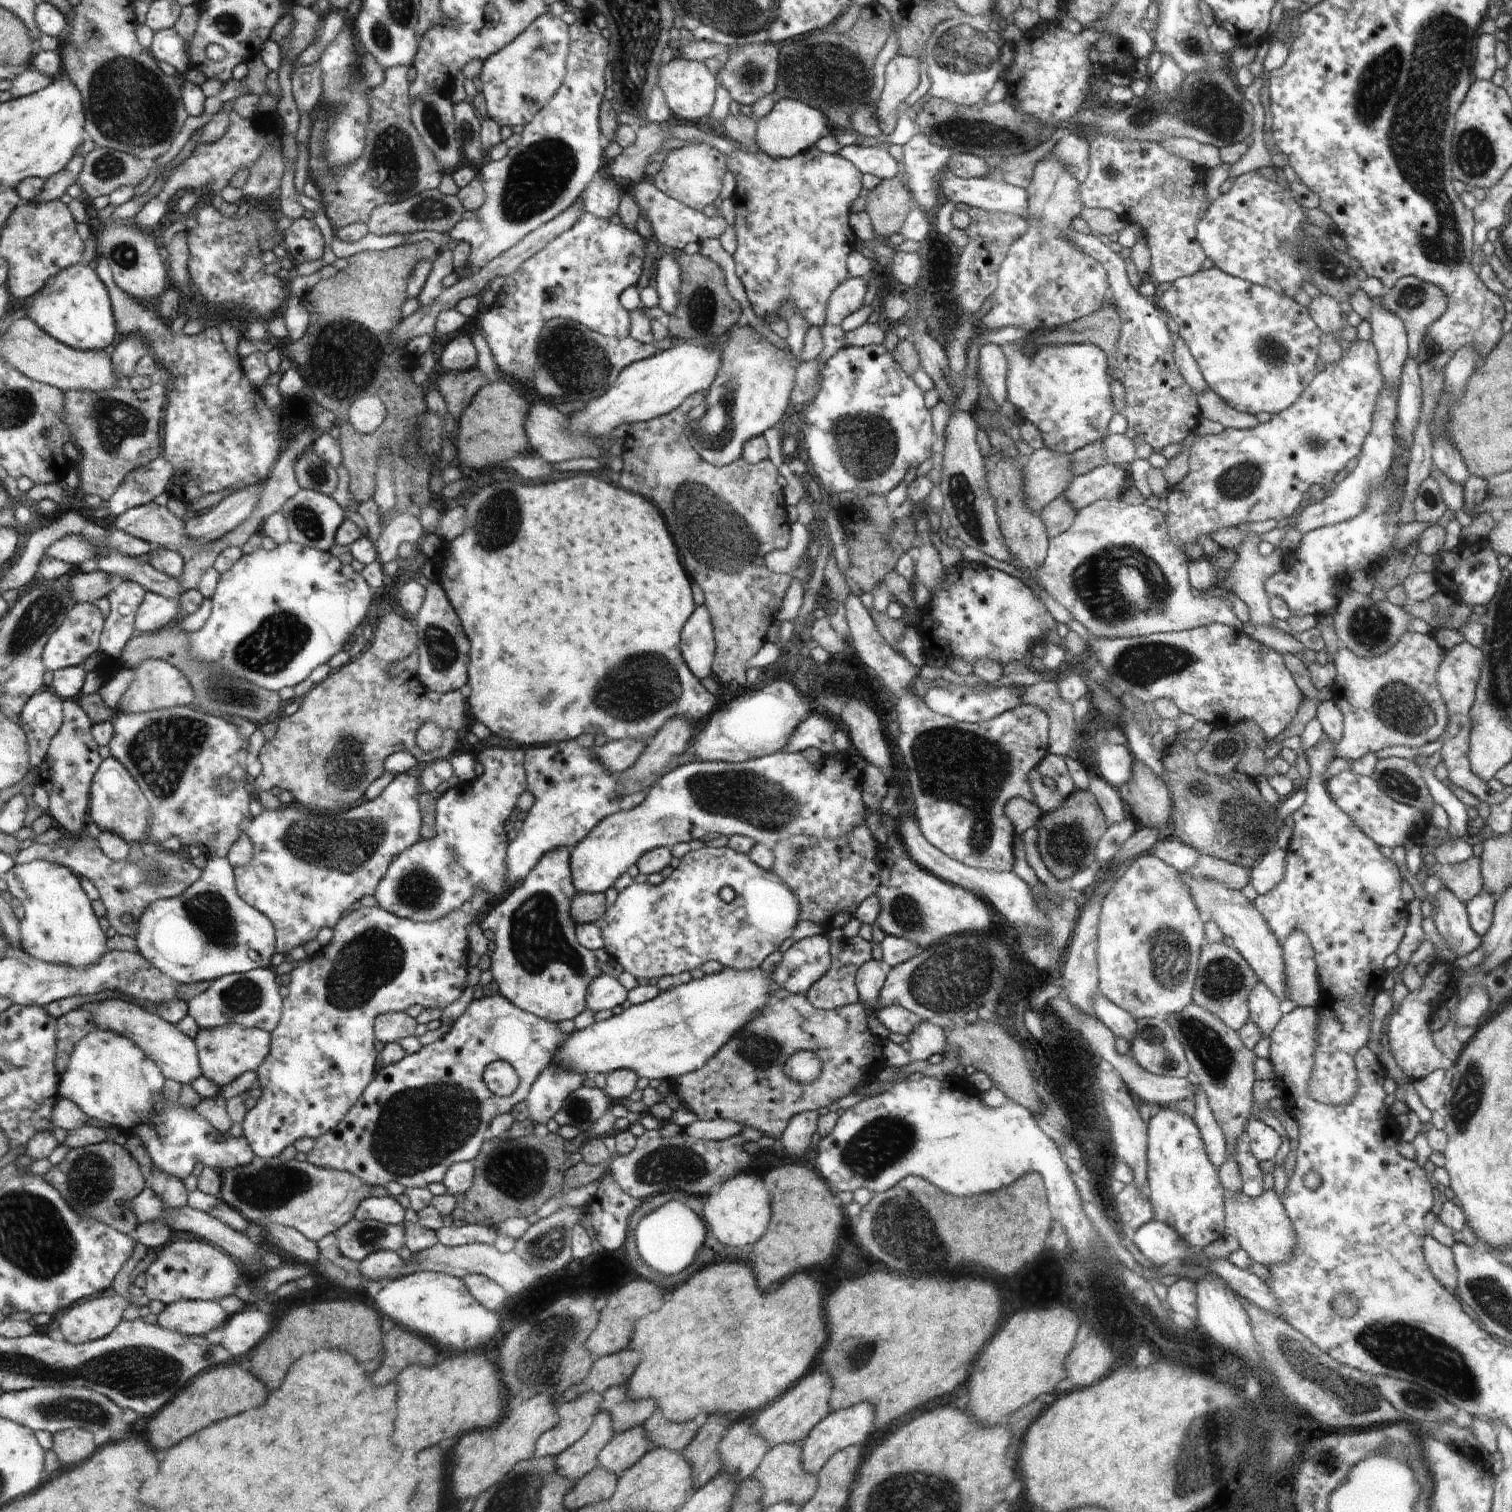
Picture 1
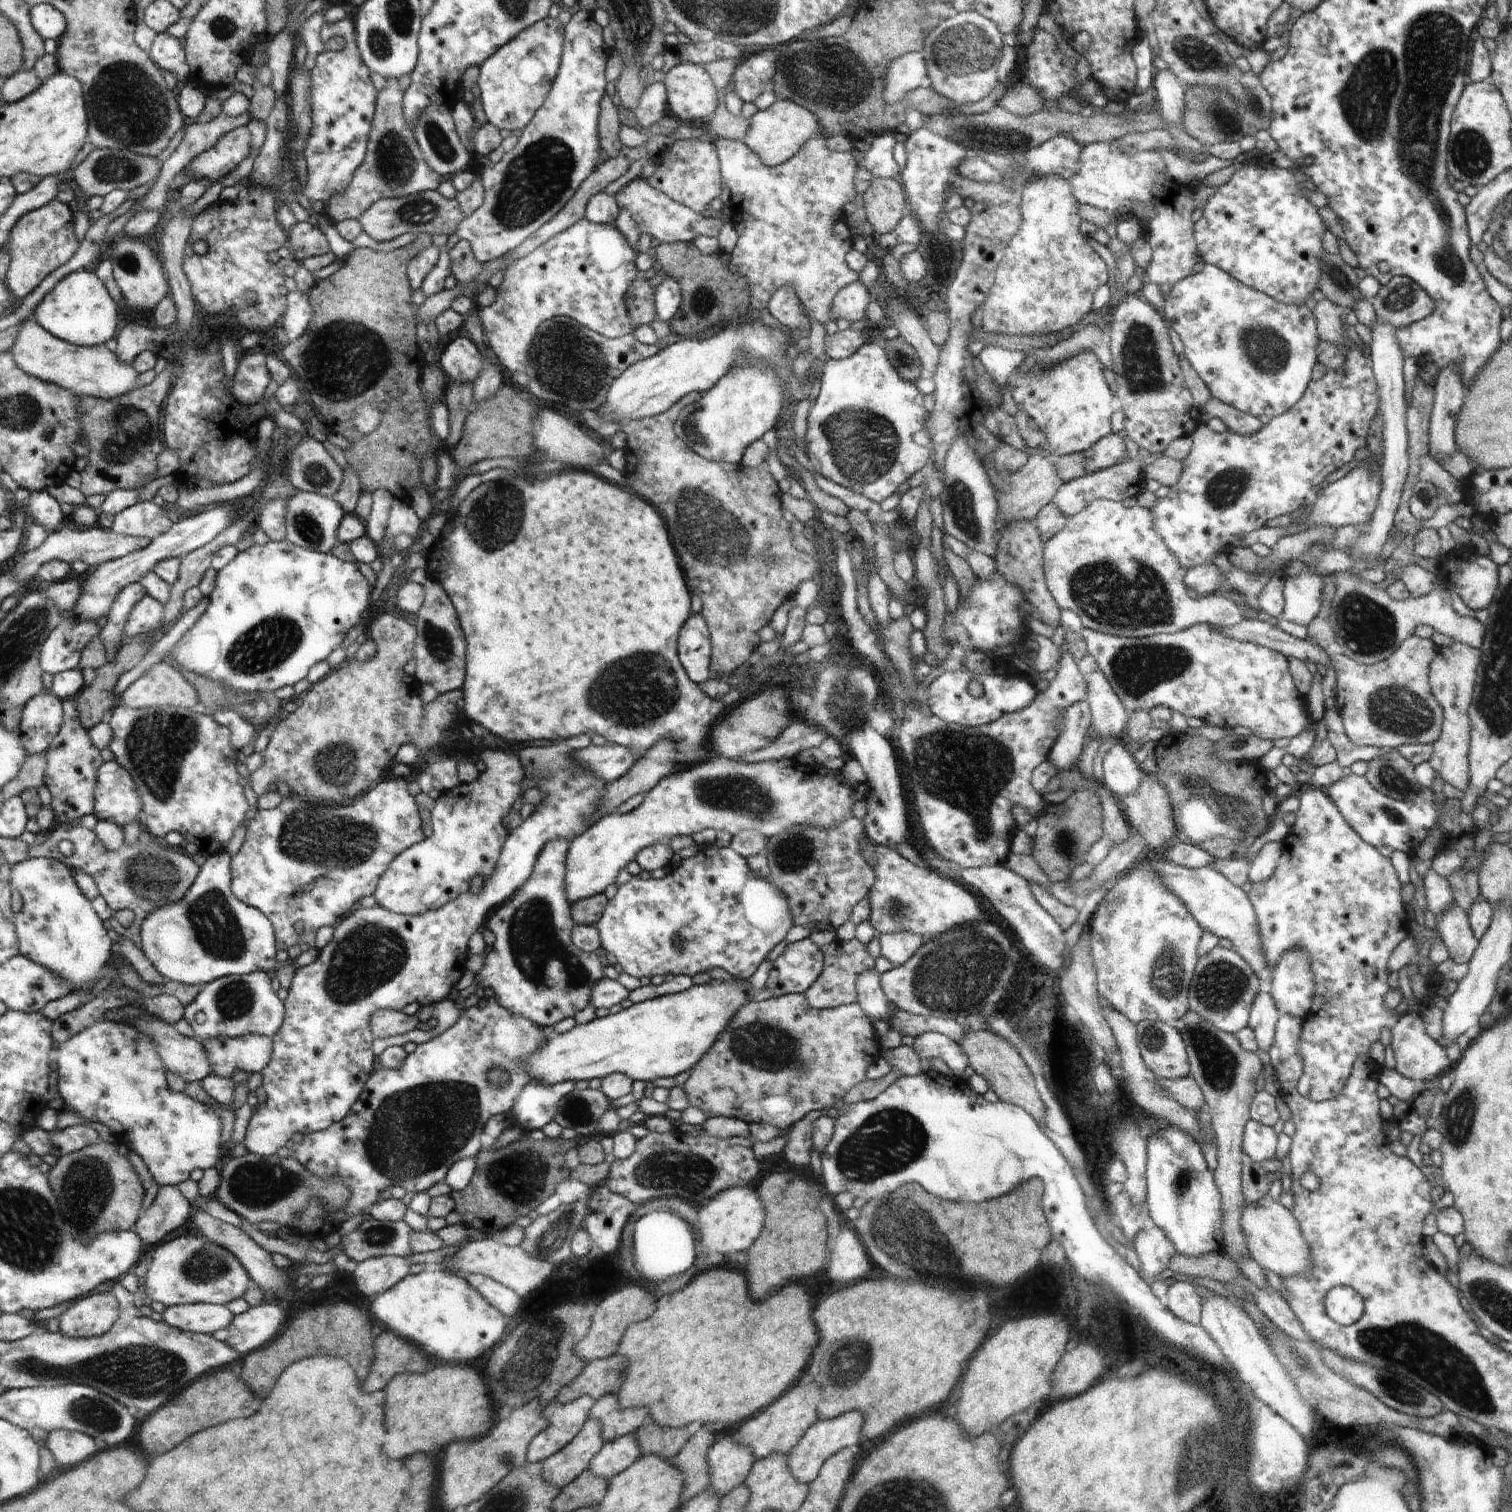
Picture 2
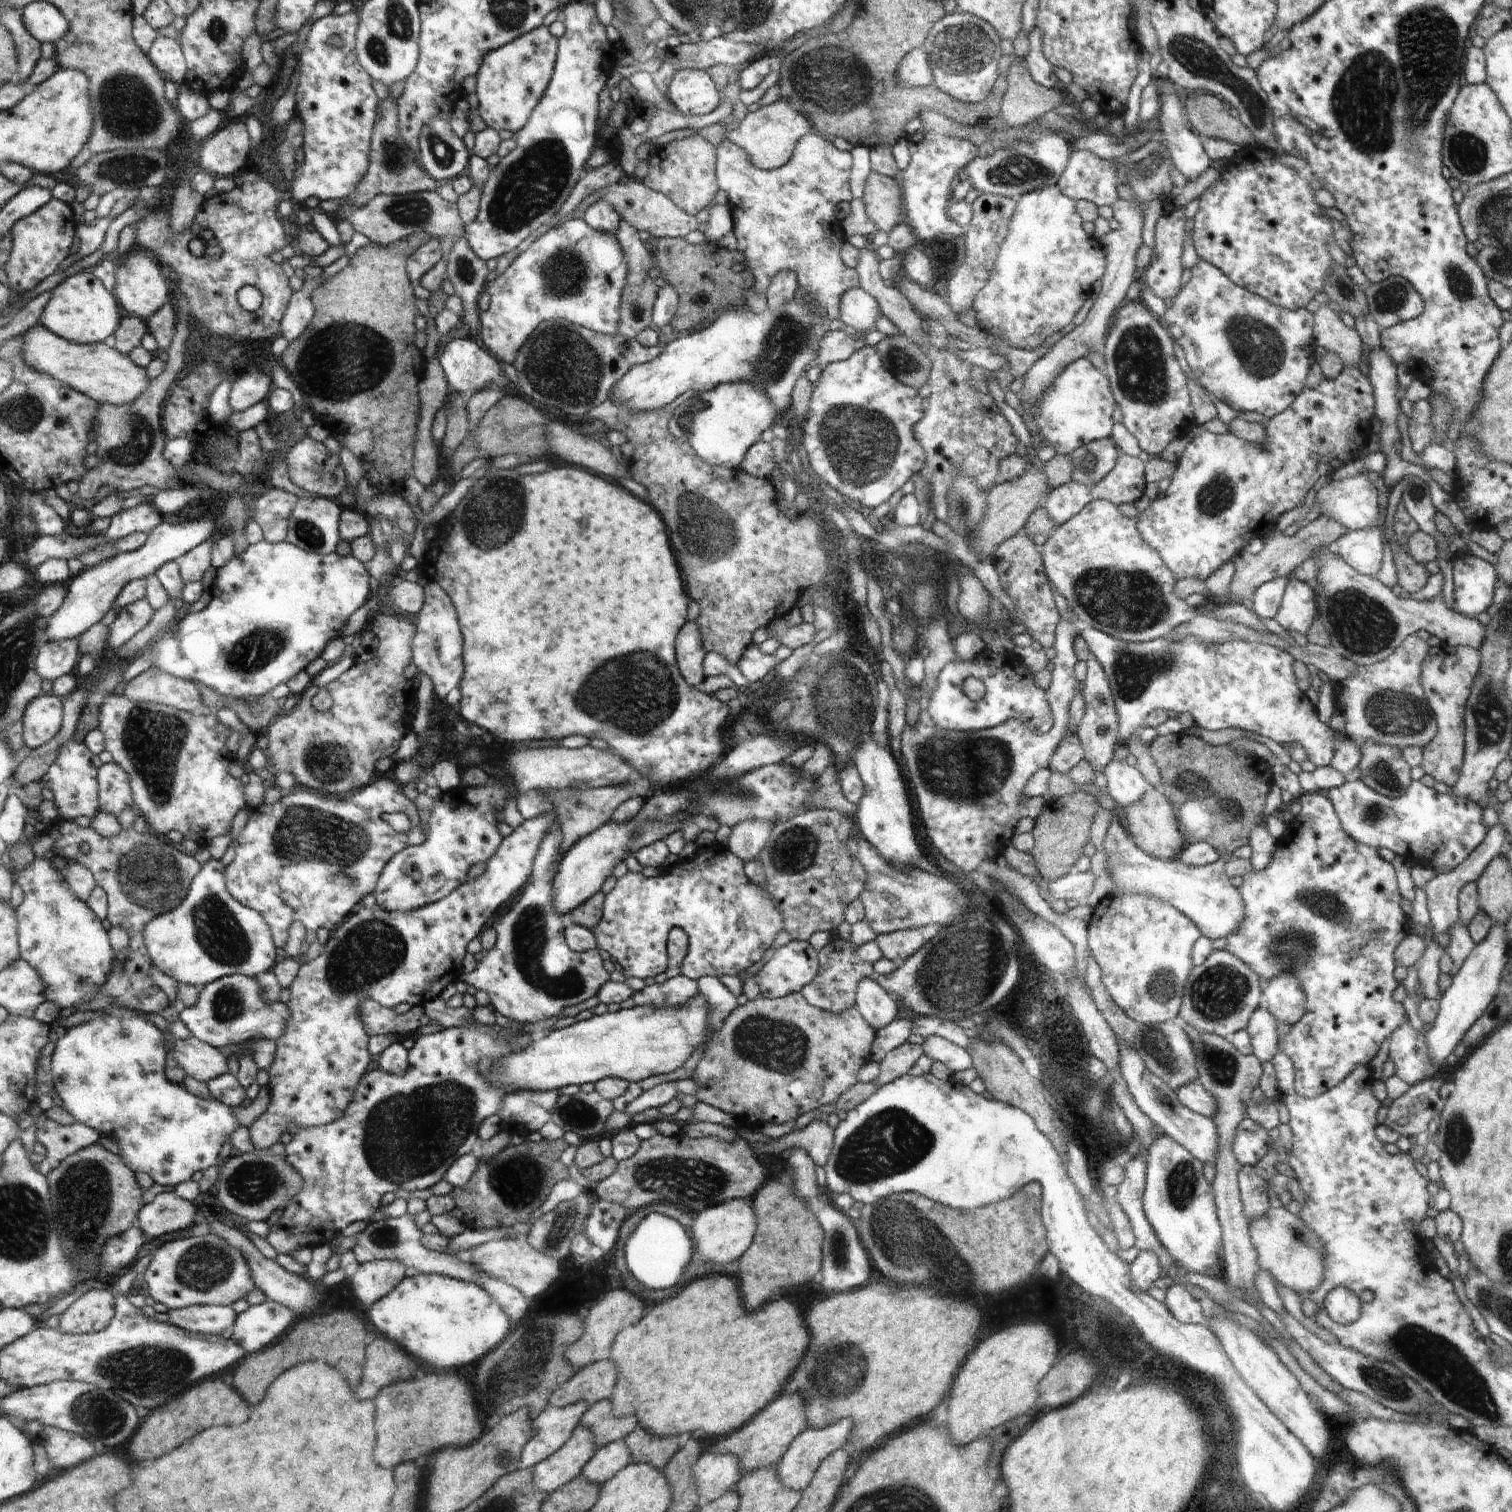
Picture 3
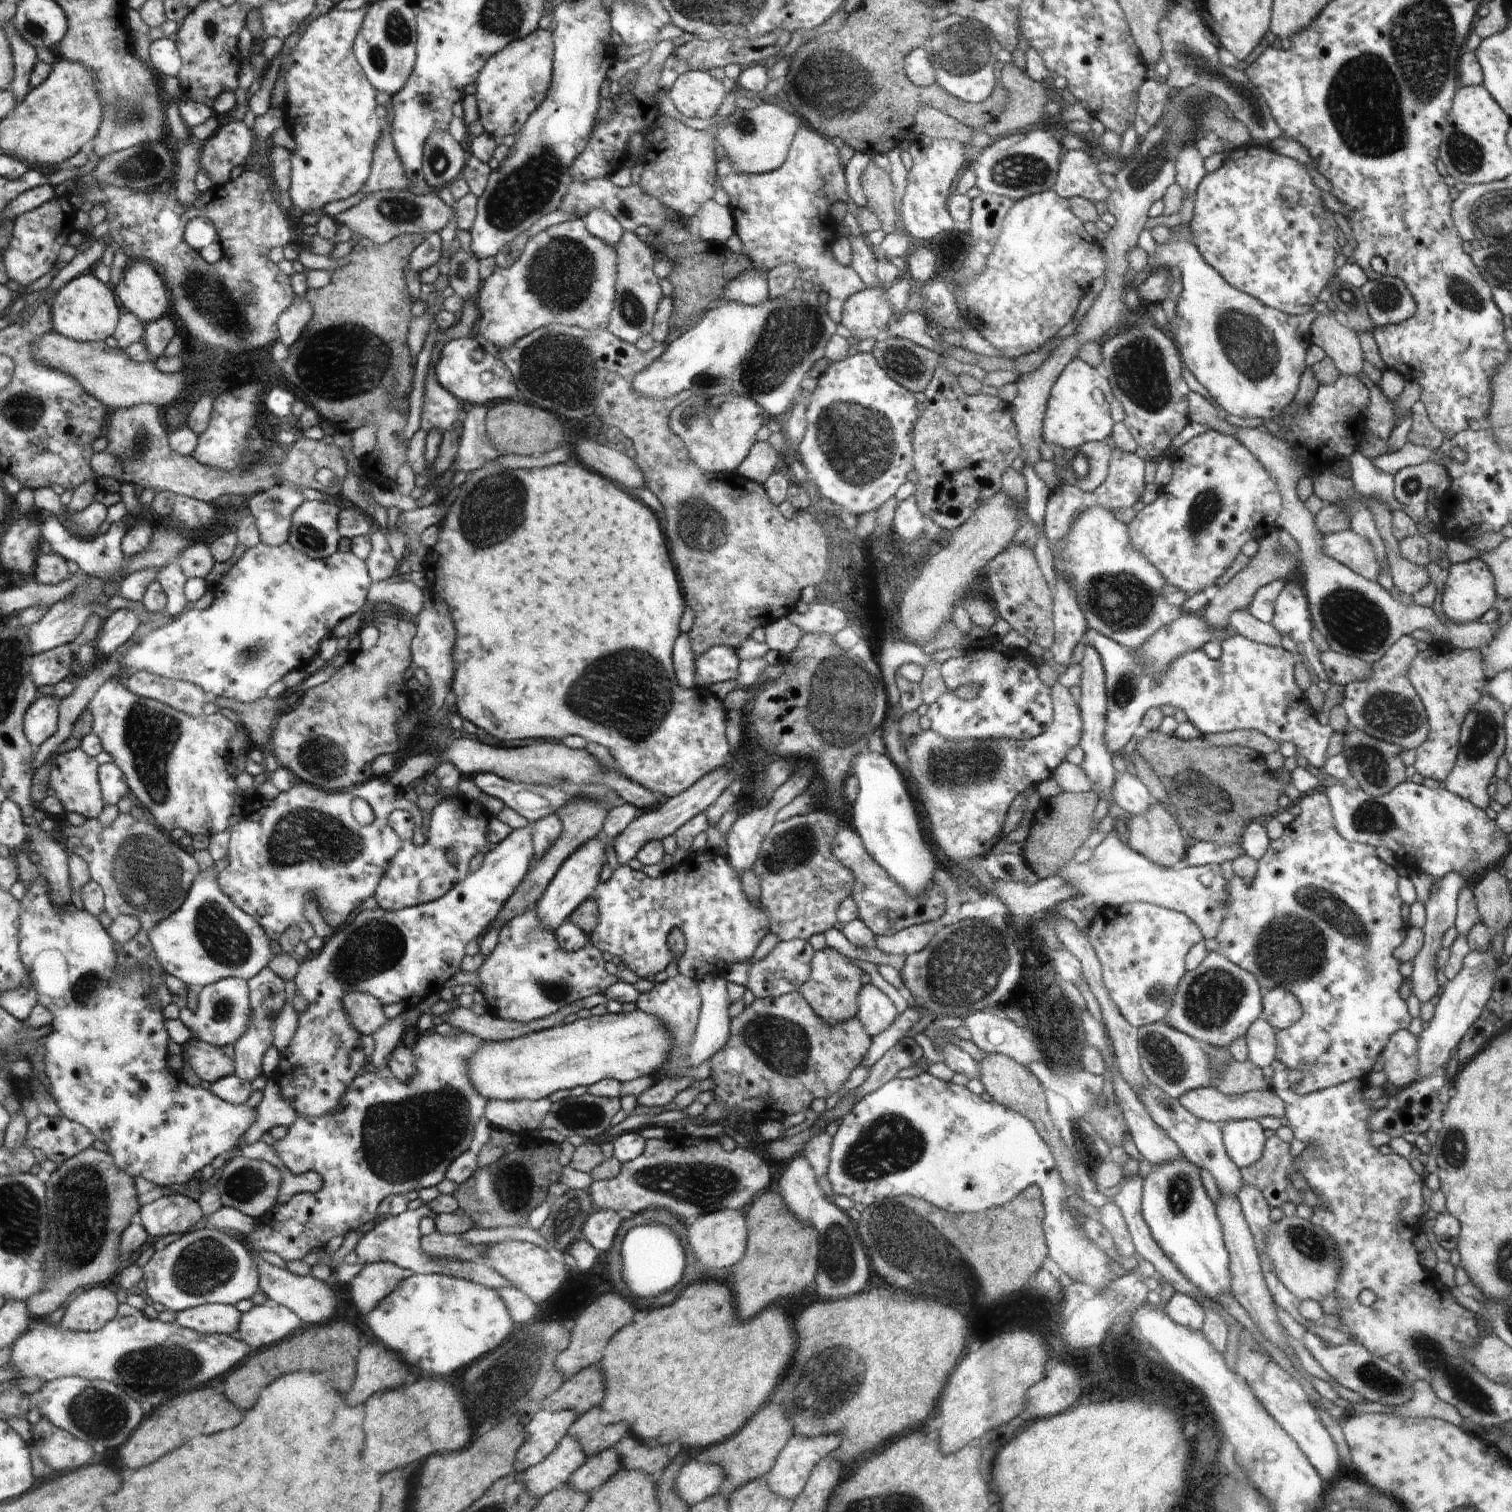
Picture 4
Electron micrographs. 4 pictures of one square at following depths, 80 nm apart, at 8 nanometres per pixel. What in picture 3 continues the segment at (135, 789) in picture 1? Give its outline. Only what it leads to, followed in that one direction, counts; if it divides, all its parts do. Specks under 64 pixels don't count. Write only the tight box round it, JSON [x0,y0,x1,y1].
[99,761,136,816]

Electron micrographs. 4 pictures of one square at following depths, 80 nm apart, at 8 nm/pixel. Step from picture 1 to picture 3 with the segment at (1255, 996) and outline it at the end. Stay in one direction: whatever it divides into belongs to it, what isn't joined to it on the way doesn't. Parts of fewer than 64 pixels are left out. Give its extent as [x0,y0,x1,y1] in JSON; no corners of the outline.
[1247,1005,1278,1063]

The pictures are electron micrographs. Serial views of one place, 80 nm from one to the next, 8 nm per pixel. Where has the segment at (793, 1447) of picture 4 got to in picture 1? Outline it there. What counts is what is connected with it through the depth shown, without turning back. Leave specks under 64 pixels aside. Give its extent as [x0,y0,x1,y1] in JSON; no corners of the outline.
[800,1402,874,1474]

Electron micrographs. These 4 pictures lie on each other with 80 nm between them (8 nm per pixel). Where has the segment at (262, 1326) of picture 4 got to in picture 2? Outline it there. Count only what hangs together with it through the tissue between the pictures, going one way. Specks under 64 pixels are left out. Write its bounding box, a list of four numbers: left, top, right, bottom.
[225,1304,286,1354]

